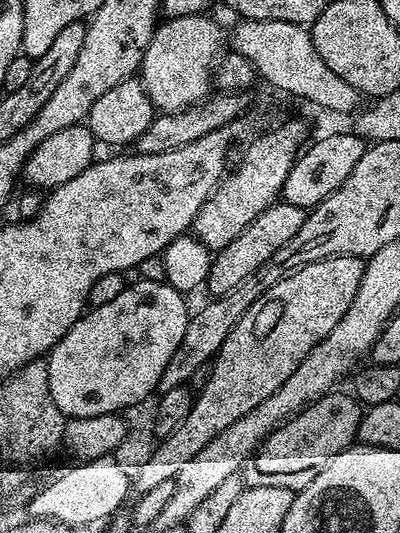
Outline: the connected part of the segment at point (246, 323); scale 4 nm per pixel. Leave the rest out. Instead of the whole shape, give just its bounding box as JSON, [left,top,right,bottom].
[130,258,365,494]

